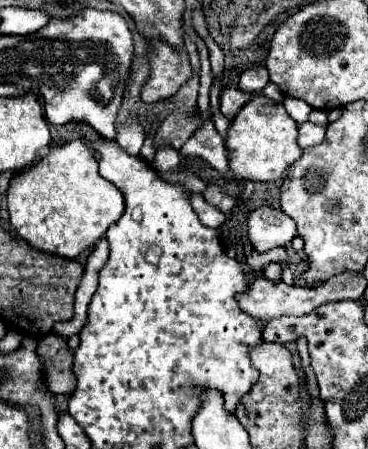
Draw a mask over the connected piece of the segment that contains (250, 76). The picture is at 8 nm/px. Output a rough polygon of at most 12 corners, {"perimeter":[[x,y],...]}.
{"perimeter":[[262,63],[240,75],[240,89],[262,93],[268,71]]}

